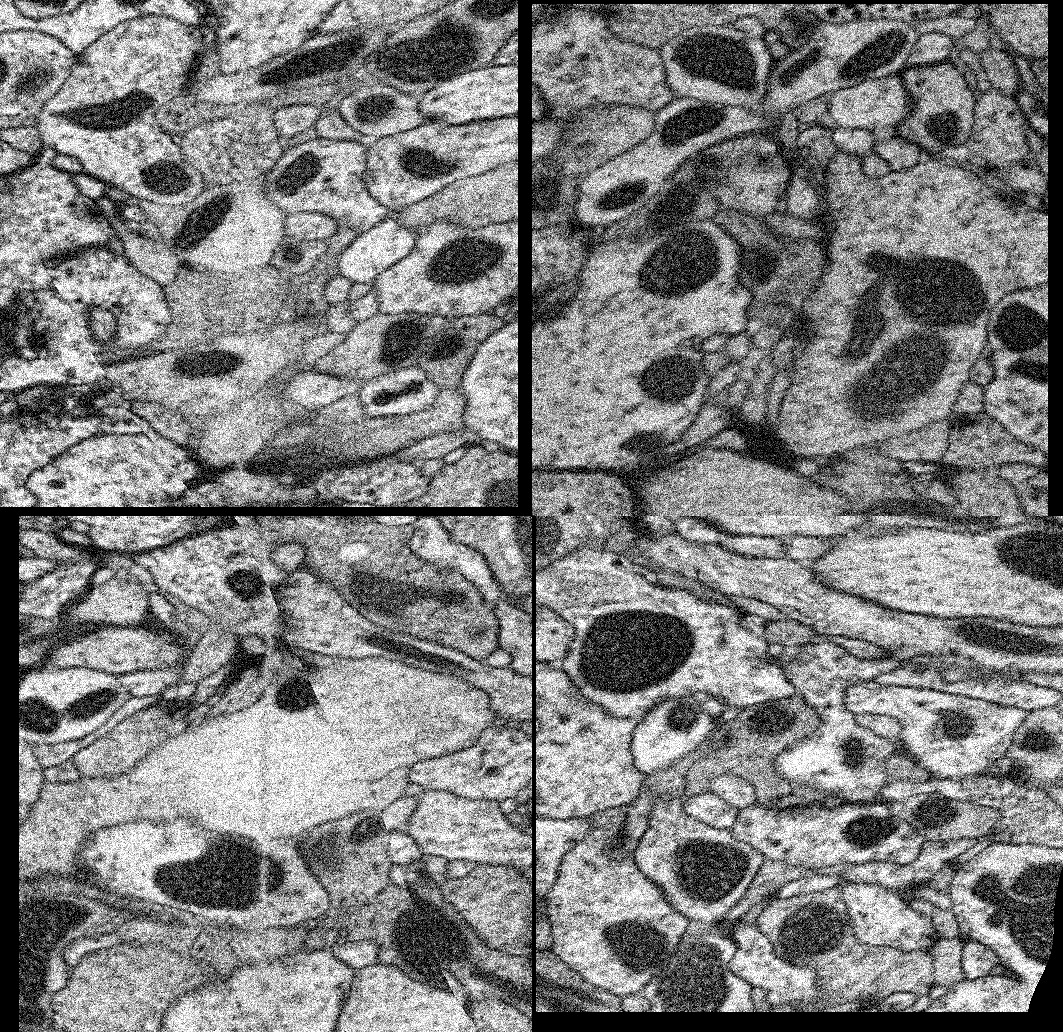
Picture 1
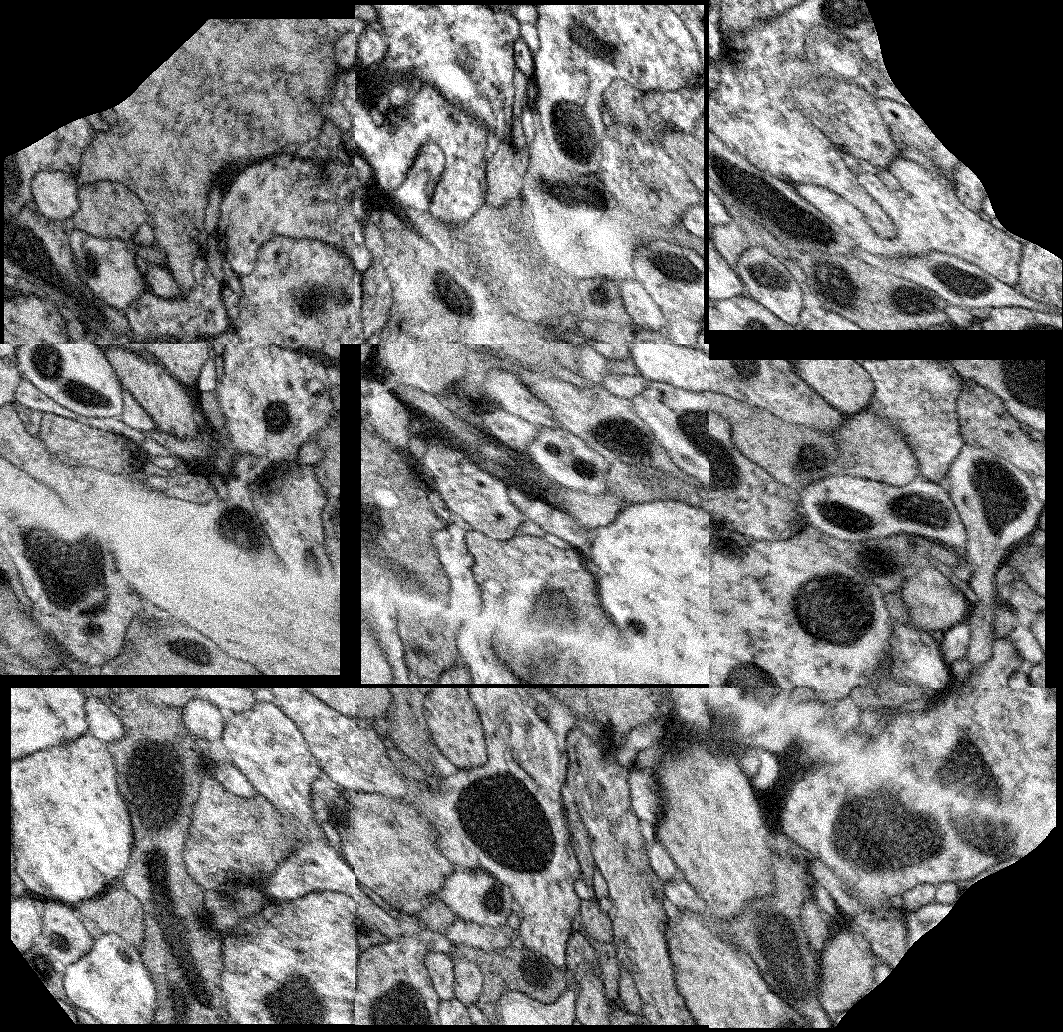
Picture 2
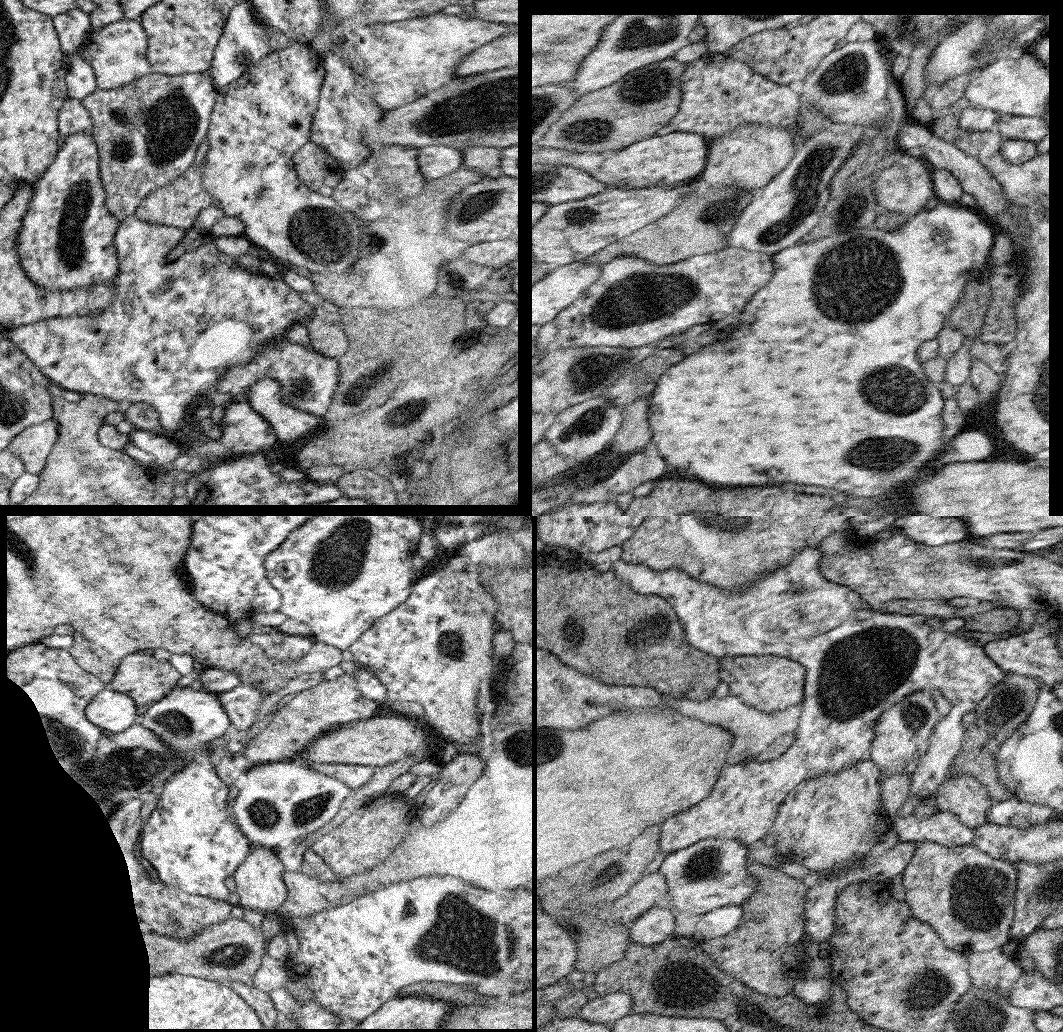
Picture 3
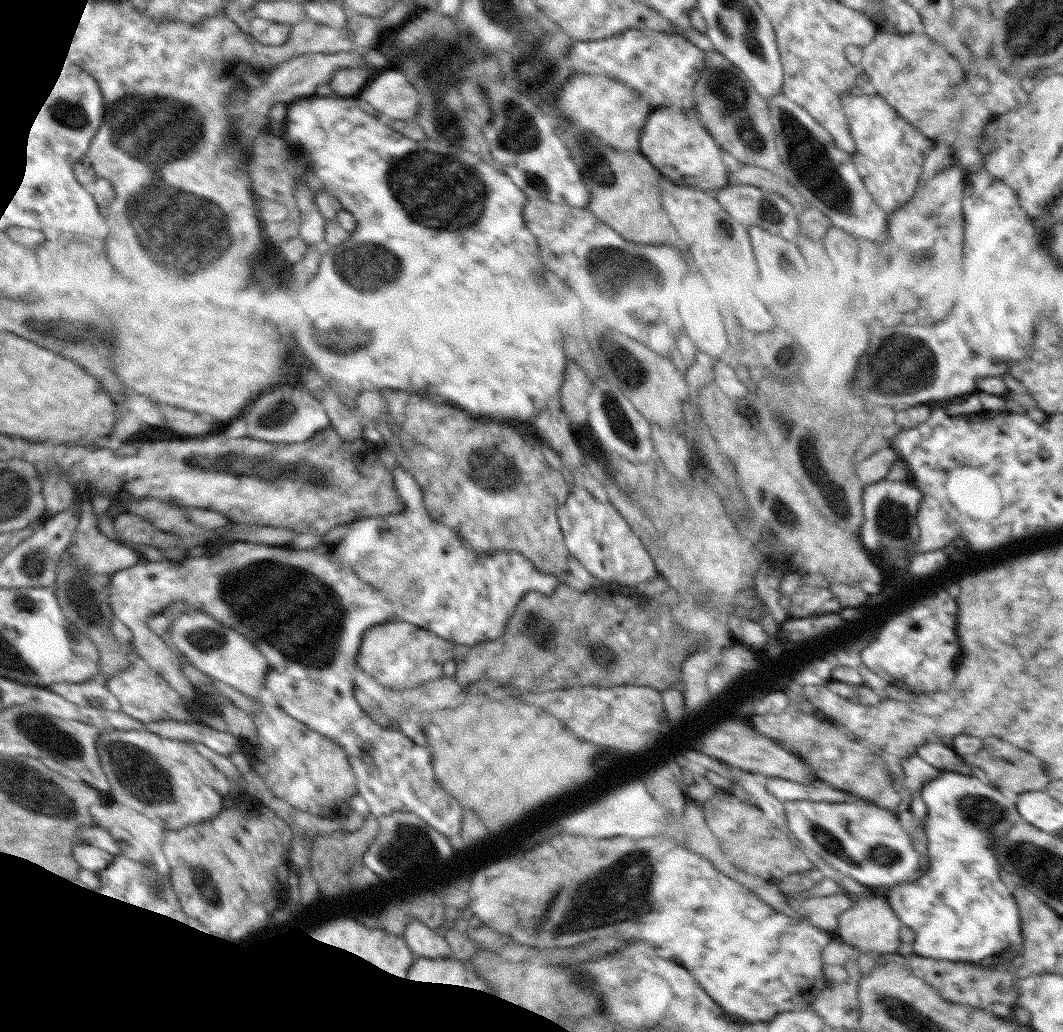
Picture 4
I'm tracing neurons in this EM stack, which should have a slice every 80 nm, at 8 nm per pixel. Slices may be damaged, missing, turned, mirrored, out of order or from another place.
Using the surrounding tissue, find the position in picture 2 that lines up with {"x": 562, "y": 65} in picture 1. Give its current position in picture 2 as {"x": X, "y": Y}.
{"x": 900, "y": 392}

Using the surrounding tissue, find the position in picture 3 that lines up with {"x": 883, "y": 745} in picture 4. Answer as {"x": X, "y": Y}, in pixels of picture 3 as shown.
{"x": 261, "y": 690}

